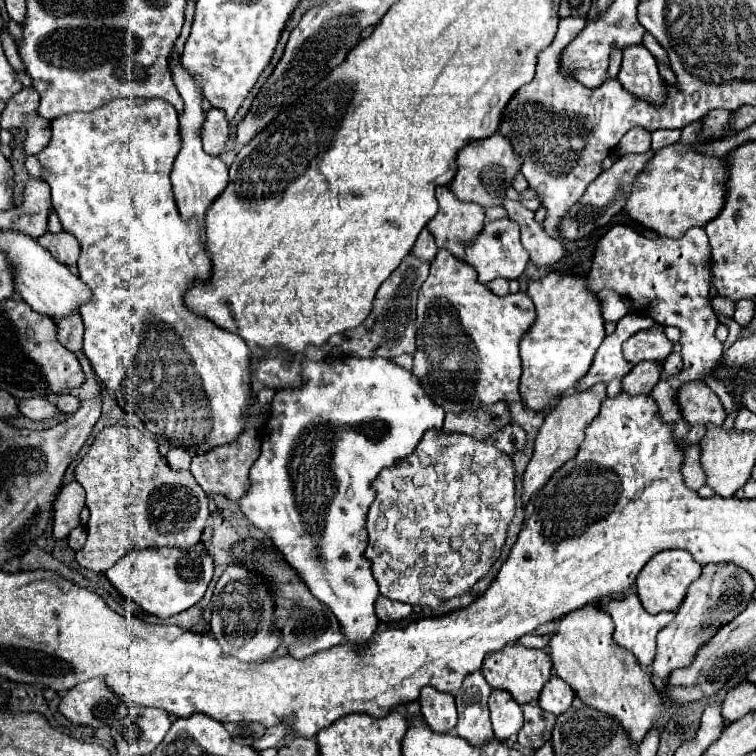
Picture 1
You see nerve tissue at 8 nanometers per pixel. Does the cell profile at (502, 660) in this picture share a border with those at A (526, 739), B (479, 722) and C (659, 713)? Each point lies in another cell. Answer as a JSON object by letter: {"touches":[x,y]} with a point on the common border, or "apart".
{"A":{"touches":[530,702]},"B":{"touches":[486,680]},"C":{"touches":[551,661]}}

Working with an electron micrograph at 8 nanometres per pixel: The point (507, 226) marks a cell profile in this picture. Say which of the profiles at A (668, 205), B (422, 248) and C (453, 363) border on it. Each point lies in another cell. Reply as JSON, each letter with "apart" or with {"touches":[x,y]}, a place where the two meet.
{"A":"apart","B":"apart","C":{"touches":[475,272]}}

